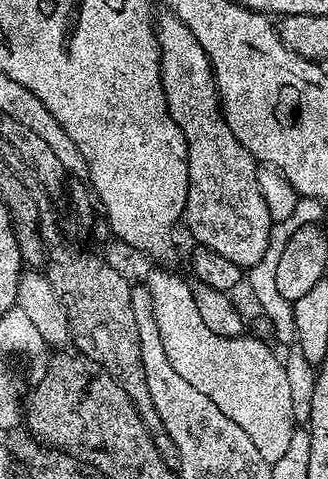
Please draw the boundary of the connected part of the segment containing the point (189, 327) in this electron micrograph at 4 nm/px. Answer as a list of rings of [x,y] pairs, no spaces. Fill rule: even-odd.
[[[153,267],[149,273],[149,279],[147,279],[151,299],[154,300],[155,320],[159,325],[159,333],[162,335],[167,359],[170,360],[175,371],[187,379],[192,387],[207,395],[215,406],[229,414],[230,419],[234,420],[247,433],[248,438],[255,443],[264,459],[269,462],[279,460],[287,452],[295,428],[284,360],[280,356],[276,357],[269,350],[270,346],[266,342],[255,339],[251,335],[240,337],[215,335],[215,331],[207,328],[207,323],[203,323],[203,315],[199,315],[199,307],[195,307],[195,299],[191,295],[189,281],[169,272],[173,271],[165,267]]]

